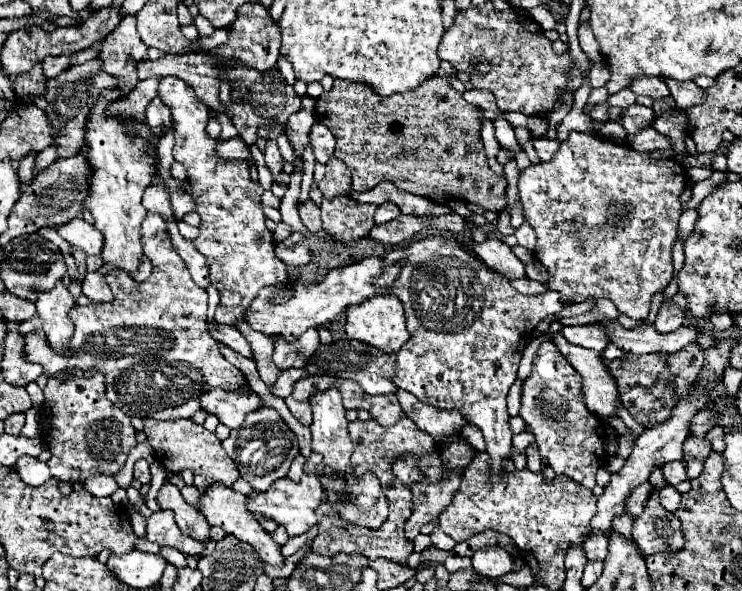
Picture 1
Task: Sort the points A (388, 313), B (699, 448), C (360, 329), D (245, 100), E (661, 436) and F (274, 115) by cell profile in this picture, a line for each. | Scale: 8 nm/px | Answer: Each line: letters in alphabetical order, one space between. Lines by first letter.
A C
B
D F
E

